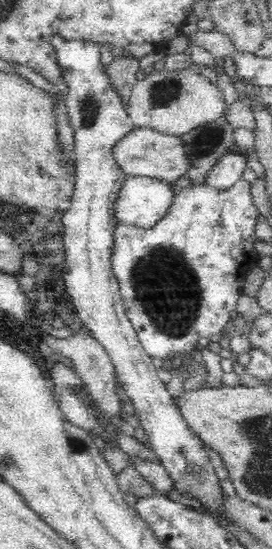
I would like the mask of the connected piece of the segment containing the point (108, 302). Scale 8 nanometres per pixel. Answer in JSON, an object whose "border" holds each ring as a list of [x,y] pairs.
{"border":[[[53,35],[51,45],[57,54],[57,64],[61,68],[63,84],[67,94],[53,93],[53,116],[57,128],[57,149],[62,153],[62,163],[75,182],[72,202],[64,216],[63,240],[66,249],[66,265],[63,272],[66,292],[71,296],[74,307],[81,321],[88,328],[95,339],[109,352],[111,360],[116,367],[116,385],[122,398],[129,398],[136,411],[136,416],[141,420],[141,428],[148,435],[150,448],[155,452],[157,461],[165,468],[169,477],[174,482],[174,490],[183,495],[187,500],[195,500],[204,513],[218,517],[218,521],[227,518],[229,522],[238,524],[234,517],[230,517],[224,509],[227,497],[220,485],[220,476],[214,466],[215,455],[207,449],[201,438],[193,433],[185,422],[183,415],[171,396],[168,387],[159,380],[157,369],[151,358],[143,348],[137,337],[137,332],[131,320],[125,315],[121,288],[117,276],[112,269],[112,251],[114,246],[114,231],[118,226],[115,221],[114,203],[117,201],[126,175],[113,158],[113,145],[129,132],[133,131],[126,105],[113,87],[108,71],[101,64],[101,45],[88,39],[65,39],[62,35]]]}

